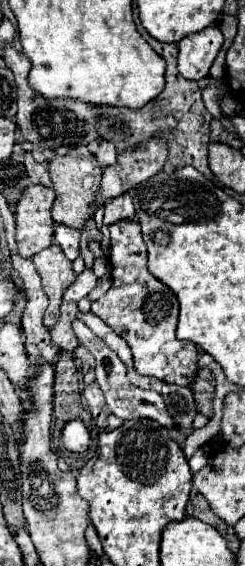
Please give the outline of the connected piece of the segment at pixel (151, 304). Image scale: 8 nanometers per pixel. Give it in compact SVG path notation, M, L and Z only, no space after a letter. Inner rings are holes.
M120 221L110 227L110 267L112 287L92 303L92 313L110 325L132 349L134 367L140 375L176 383L182 387L192 385L198 371L198 349L190 341L176 339L178 301L176 295L148 271L148 253L140 235L140 225L134 221Z

